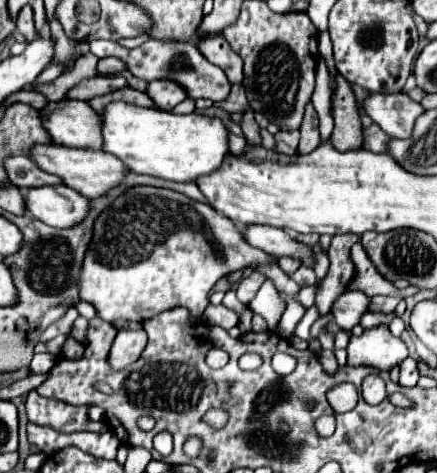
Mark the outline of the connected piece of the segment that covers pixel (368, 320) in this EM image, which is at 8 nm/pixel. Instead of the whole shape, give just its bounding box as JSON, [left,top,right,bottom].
[361,311,397,329]

